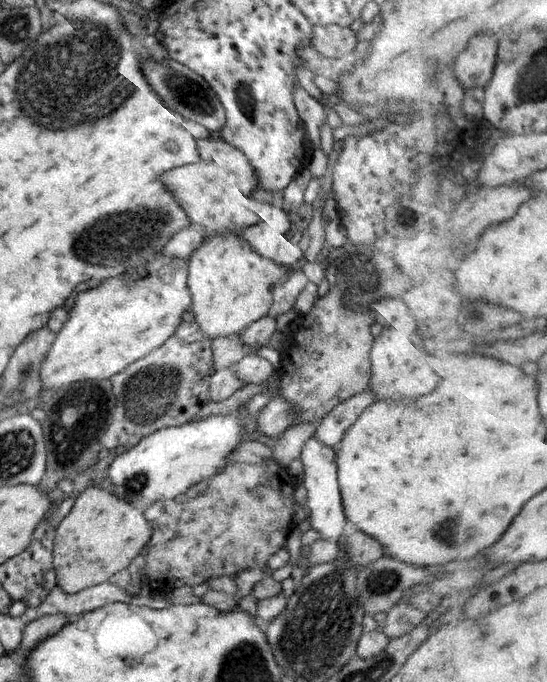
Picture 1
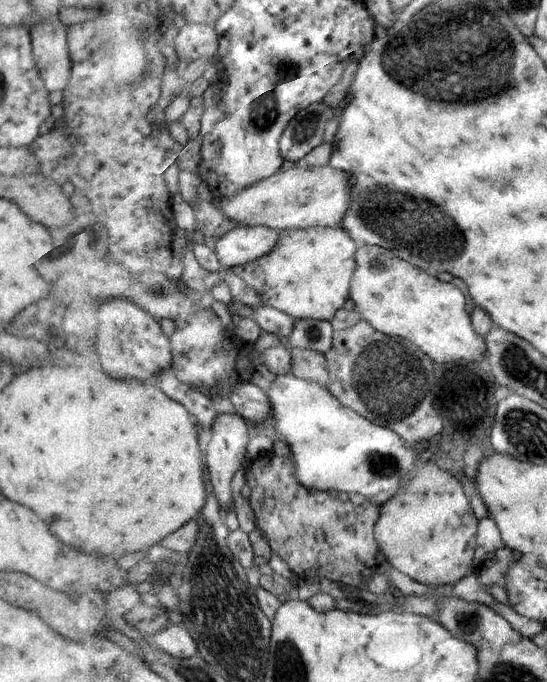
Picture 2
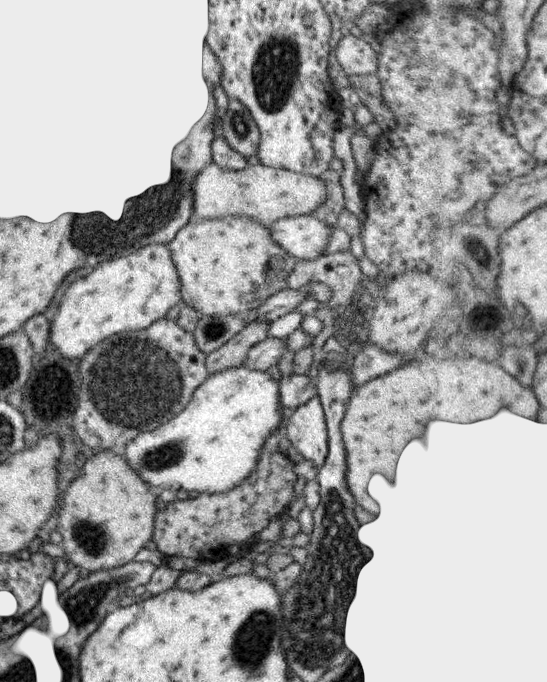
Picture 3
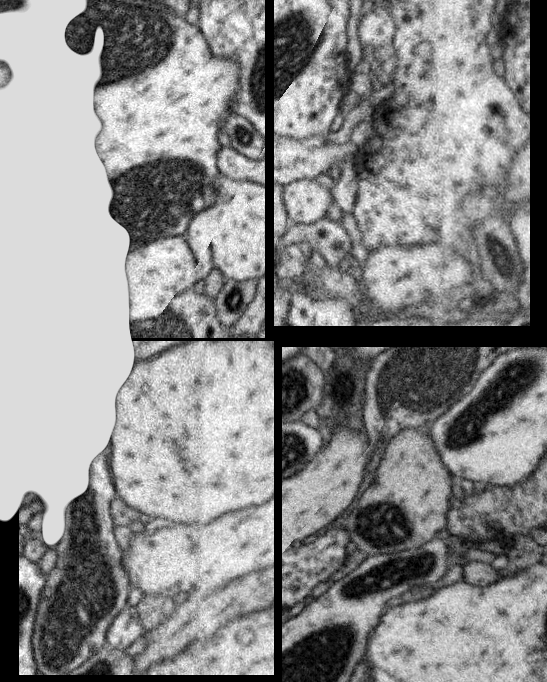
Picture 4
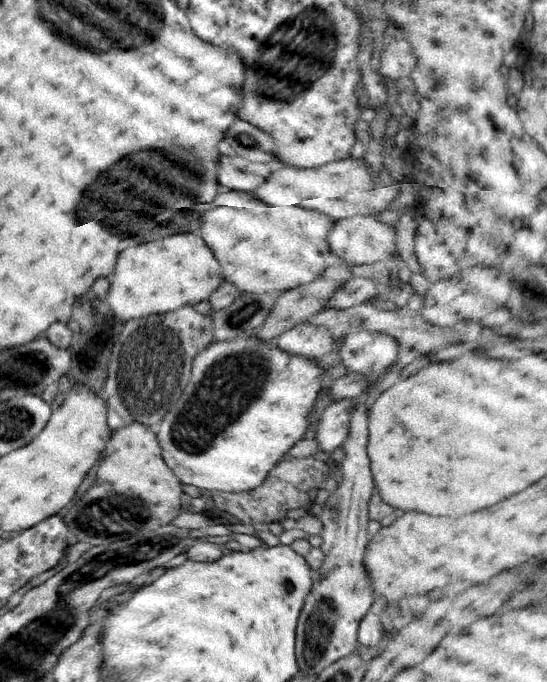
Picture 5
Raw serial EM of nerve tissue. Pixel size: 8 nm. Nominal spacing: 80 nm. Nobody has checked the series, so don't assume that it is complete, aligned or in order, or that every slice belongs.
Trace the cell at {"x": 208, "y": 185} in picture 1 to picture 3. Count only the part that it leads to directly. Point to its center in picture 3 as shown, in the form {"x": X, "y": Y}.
{"x": 267, "y": 194}

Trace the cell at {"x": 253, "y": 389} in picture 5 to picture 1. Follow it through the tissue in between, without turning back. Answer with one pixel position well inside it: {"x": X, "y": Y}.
{"x": 159, "y": 467}

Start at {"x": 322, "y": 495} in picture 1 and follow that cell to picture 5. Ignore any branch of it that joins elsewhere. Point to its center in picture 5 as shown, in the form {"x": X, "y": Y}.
{"x": 331, "y": 428}

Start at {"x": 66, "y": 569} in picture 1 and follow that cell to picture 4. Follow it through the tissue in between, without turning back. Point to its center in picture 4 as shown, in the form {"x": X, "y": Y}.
{"x": 408, "y": 501}

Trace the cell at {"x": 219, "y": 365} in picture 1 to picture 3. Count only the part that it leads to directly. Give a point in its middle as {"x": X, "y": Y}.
{"x": 213, "y": 332}

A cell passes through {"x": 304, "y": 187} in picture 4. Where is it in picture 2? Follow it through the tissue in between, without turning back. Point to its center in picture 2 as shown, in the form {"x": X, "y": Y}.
{"x": 241, "y": 246}

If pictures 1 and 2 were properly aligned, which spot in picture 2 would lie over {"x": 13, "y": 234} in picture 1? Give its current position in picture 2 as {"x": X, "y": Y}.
{"x": 526, "y": 228}

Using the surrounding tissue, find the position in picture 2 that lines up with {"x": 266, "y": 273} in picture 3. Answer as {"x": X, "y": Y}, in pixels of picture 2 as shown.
{"x": 256, "y": 278}

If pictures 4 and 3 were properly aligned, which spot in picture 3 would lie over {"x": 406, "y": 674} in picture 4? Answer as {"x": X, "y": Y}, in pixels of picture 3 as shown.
{"x": 122, "y": 681}

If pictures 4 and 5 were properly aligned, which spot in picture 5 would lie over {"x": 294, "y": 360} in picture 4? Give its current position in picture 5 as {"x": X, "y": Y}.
{"x": 36, "y": 341}

